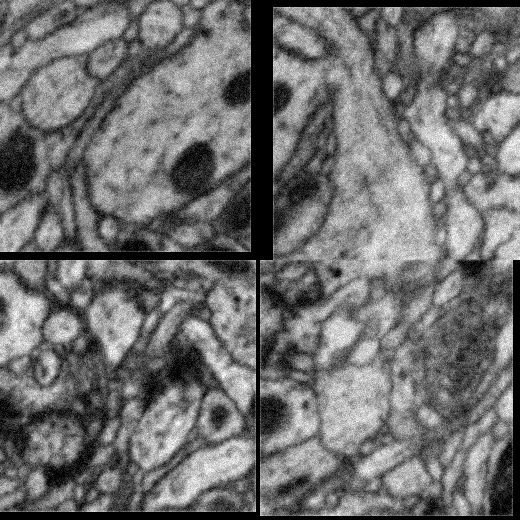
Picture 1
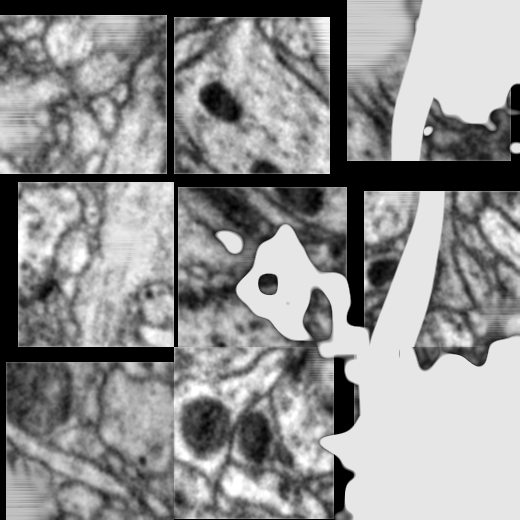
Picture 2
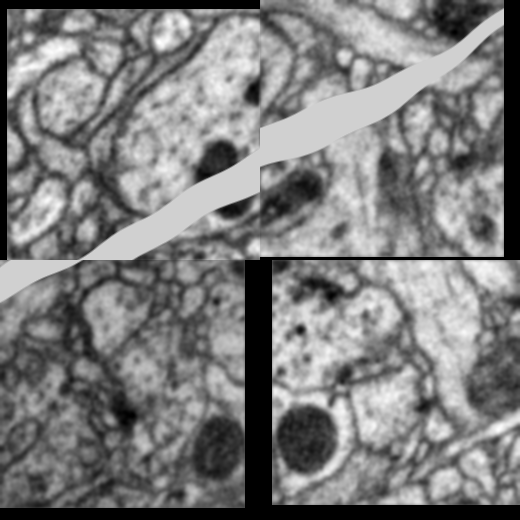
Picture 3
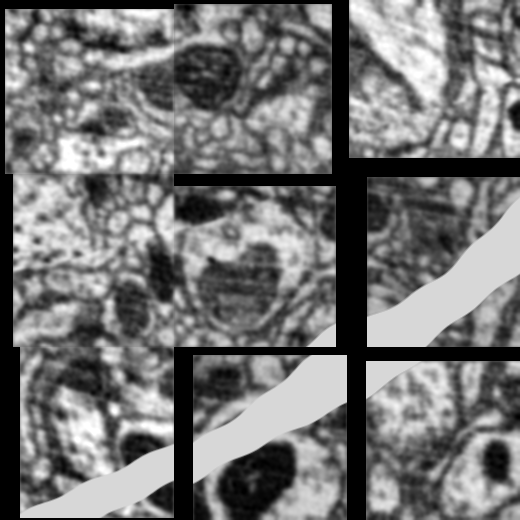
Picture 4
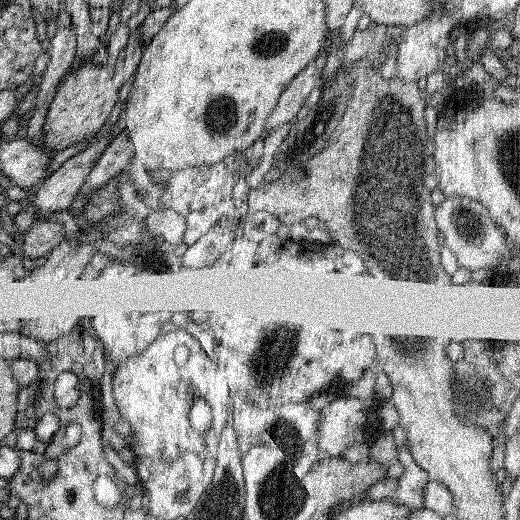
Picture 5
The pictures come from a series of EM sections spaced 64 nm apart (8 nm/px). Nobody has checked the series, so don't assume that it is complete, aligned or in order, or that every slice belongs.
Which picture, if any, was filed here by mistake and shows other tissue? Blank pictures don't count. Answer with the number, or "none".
4

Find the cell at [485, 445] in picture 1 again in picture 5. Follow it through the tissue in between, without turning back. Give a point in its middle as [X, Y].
[518, 449]

